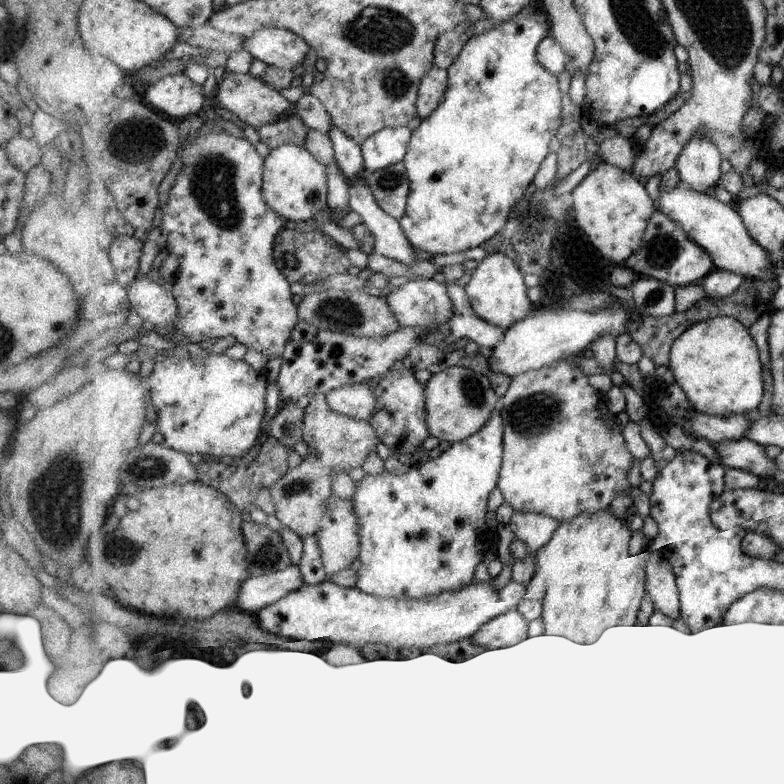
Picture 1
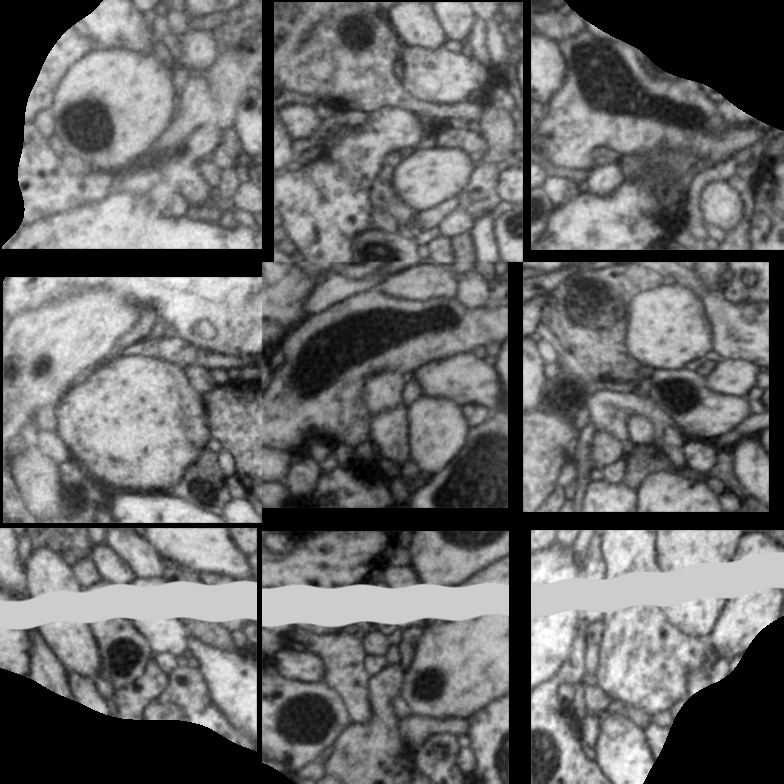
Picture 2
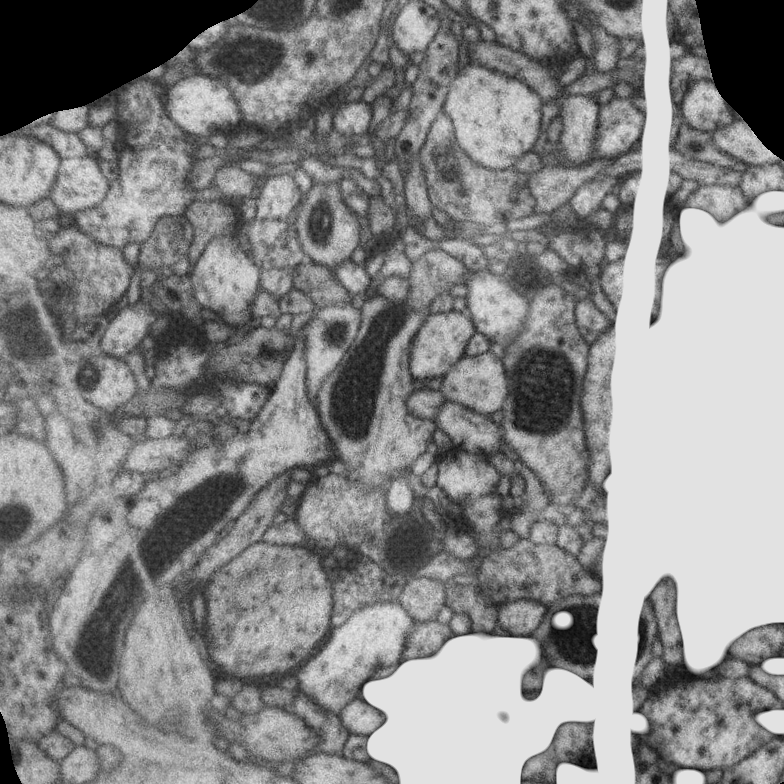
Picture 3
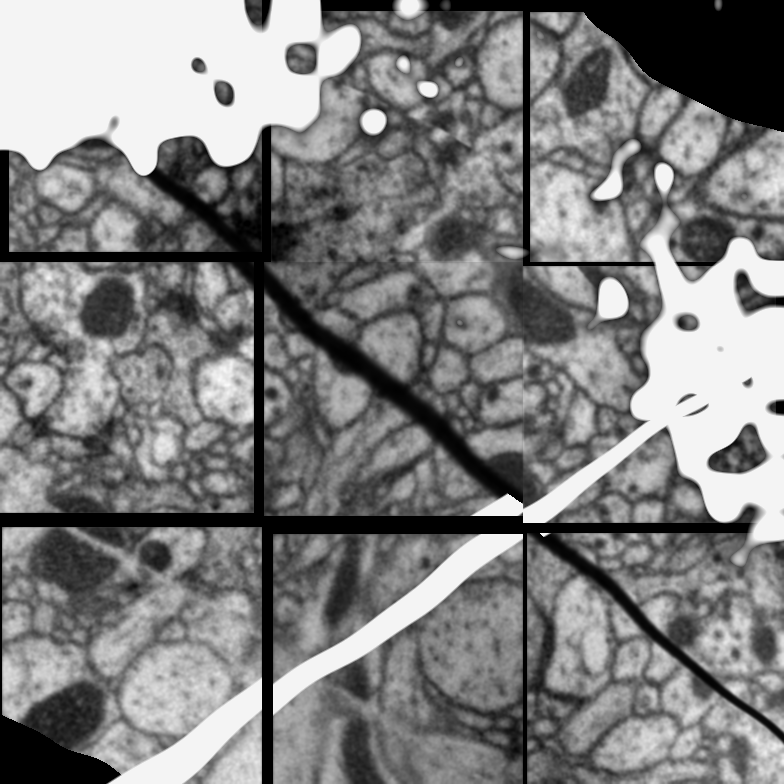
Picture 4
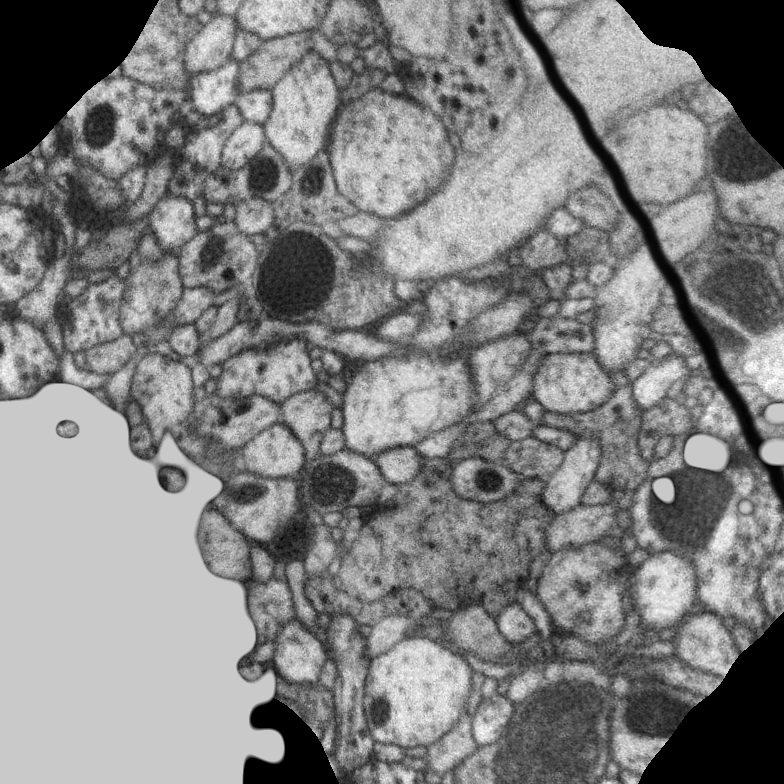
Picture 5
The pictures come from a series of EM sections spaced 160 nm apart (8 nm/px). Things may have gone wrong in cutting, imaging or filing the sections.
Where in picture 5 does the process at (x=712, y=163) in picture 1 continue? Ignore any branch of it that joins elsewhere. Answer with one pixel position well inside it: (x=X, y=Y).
(x=298, y=659)

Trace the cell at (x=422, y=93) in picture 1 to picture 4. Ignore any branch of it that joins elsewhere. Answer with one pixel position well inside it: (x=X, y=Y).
(x=211, y=184)

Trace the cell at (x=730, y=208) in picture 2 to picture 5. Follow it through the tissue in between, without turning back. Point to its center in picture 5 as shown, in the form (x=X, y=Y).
(x=488, y=723)

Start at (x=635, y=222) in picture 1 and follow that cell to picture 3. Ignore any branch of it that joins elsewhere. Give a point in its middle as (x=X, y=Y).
(x=495, y=116)

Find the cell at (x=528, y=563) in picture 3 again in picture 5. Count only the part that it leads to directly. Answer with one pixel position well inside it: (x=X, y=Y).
(x=150, y=298)

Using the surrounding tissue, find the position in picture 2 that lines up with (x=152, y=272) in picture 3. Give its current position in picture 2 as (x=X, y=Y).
(x=387, y=123)

